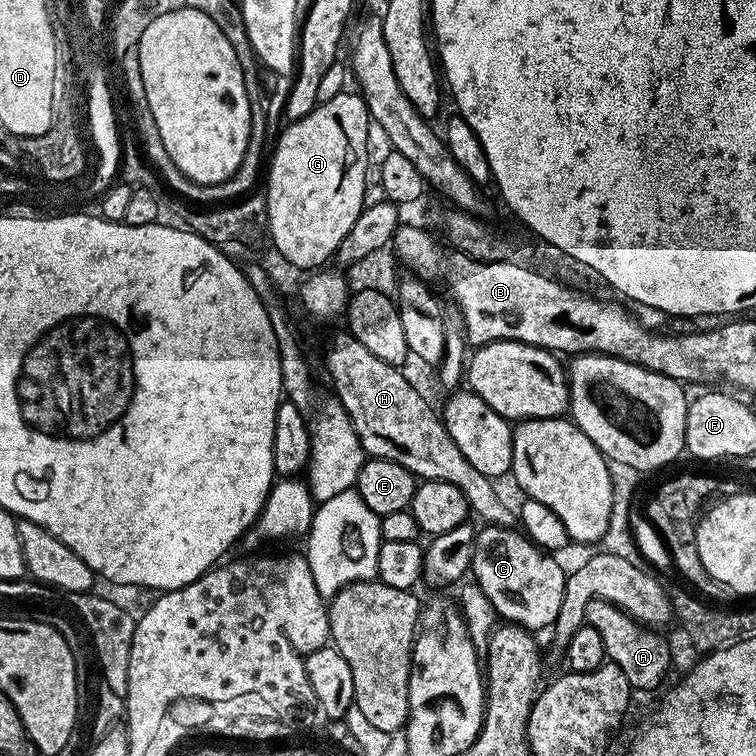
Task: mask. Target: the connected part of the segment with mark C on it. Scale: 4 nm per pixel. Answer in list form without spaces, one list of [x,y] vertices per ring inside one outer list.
[[[484,526],[477,531],[470,569],[471,579],[480,587],[482,594],[486,594],[492,604],[492,611],[501,621],[520,624],[529,630],[551,629],[558,618],[558,610],[562,610],[566,568],[556,561],[555,555],[532,543],[523,531],[515,532],[514,529],[512,526]]]

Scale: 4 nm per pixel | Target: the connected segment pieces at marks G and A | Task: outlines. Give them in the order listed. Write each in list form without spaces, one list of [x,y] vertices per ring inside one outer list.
[[[345,90],[334,98],[317,103],[310,114],[293,120],[276,144],[272,165],[267,165],[268,212],[266,232],[271,247],[282,252],[286,262],[301,270],[316,270],[333,259],[339,244],[350,233],[355,220],[366,207],[364,191],[368,188],[370,167],[366,156],[366,132],[370,117],[364,97],[356,90]]]
[[[609,600],[586,602],[584,623],[598,630],[605,657],[624,671],[626,678],[630,678],[633,689],[656,688],[663,682],[672,656],[668,653],[668,644],[660,637],[659,631],[649,630],[645,625],[639,624],[634,617],[627,616],[620,605],[612,604]]]

